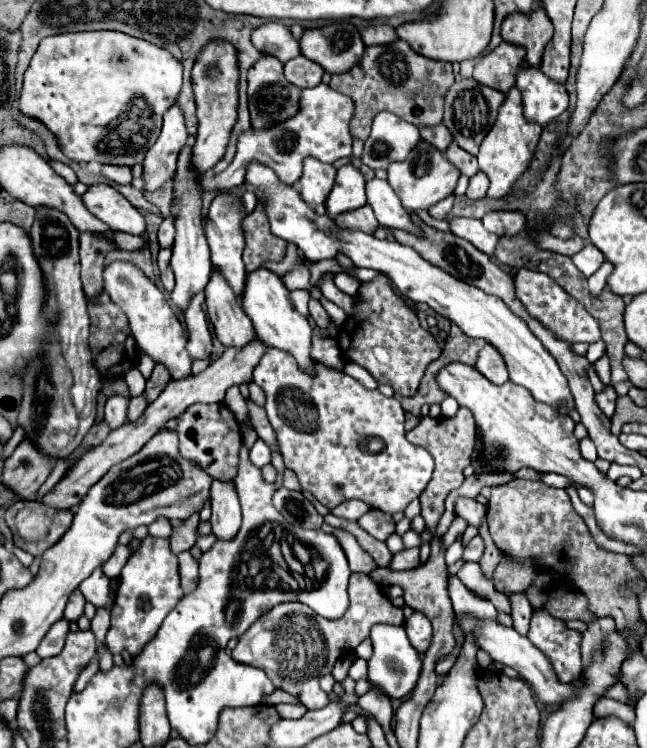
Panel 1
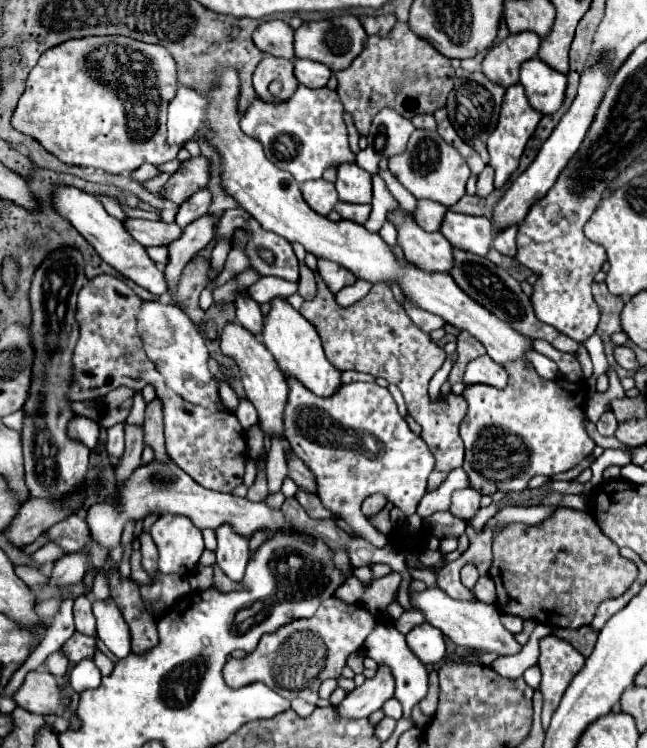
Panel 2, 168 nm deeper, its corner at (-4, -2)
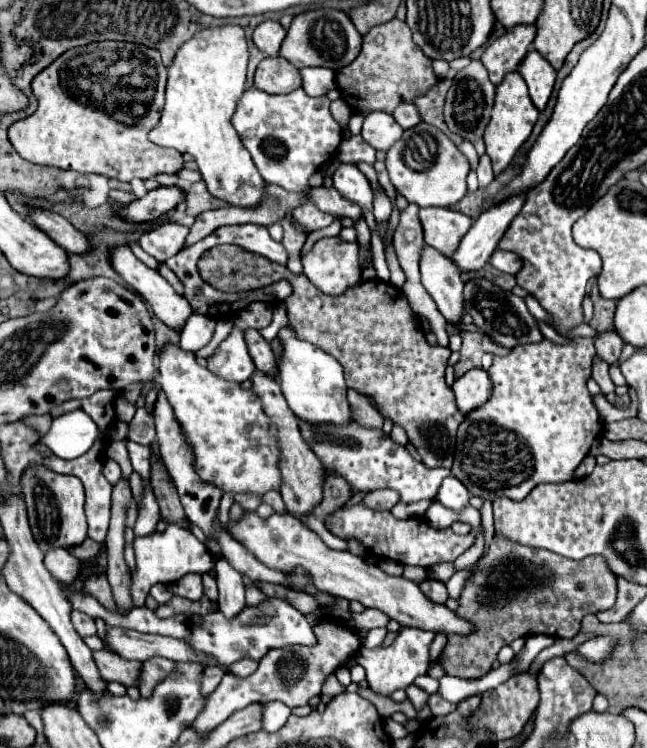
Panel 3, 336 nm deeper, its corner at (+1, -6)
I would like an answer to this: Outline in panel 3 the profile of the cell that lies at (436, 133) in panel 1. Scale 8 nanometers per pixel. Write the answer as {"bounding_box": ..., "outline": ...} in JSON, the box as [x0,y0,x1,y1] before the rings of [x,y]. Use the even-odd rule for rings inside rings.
{"bounding_box":[393,104,421,128],"outline":[[[407,104],[407,106],[397,106],[393,118],[403,126],[403,128],[413,128],[421,122],[419,118],[419,110],[415,104]]]}

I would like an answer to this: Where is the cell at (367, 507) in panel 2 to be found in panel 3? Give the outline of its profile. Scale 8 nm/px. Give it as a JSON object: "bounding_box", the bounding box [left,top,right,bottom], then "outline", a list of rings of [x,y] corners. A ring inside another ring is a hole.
{"bounding_box":[361,490,399,510],"outline":[[[373,490],[361,502],[371,510],[391,510],[399,502],[399,494],[395,490]]]}

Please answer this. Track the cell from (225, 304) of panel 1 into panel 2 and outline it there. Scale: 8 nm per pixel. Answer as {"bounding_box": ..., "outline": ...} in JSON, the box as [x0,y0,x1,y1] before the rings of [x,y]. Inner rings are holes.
{"bounding_box":[220,324,288,438],"outline":[[[226,324],[226,328],[220,334],[220,348],[226,356],[236,360],[240,374],[242,374],[246,398],[258,410],[262,432],[266,432],[270,438],[272,436],[286,438],[286,434],[284,434],[284,406],[288,400],[288,384],[286,384],[280,368],[276,366],[276,360],[268,352],[268,348],[260,342],[260,338],[256,338],[252,332],[248,332],[240,324]]]}

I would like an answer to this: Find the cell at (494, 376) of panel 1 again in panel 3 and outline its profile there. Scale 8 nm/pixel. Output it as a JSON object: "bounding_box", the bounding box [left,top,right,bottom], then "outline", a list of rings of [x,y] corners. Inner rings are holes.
{"bounding_box":[453,368,493,414],"outline":[[[473,368],[455,380],[453,392],[459,404],[459,410],[467,414],[471,412],[471,408],[481,406],[487,398],[491,398],[493,382],[483,368]]]}

